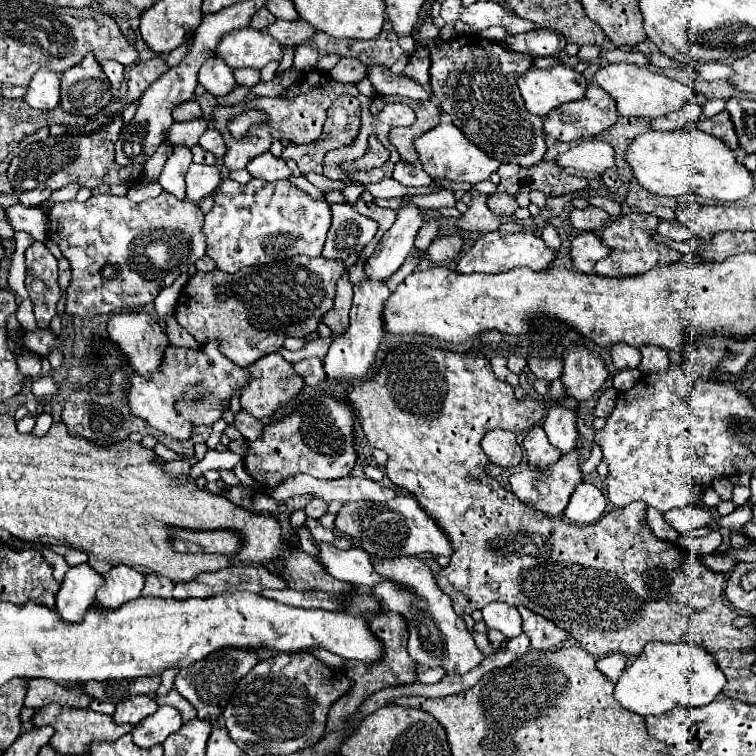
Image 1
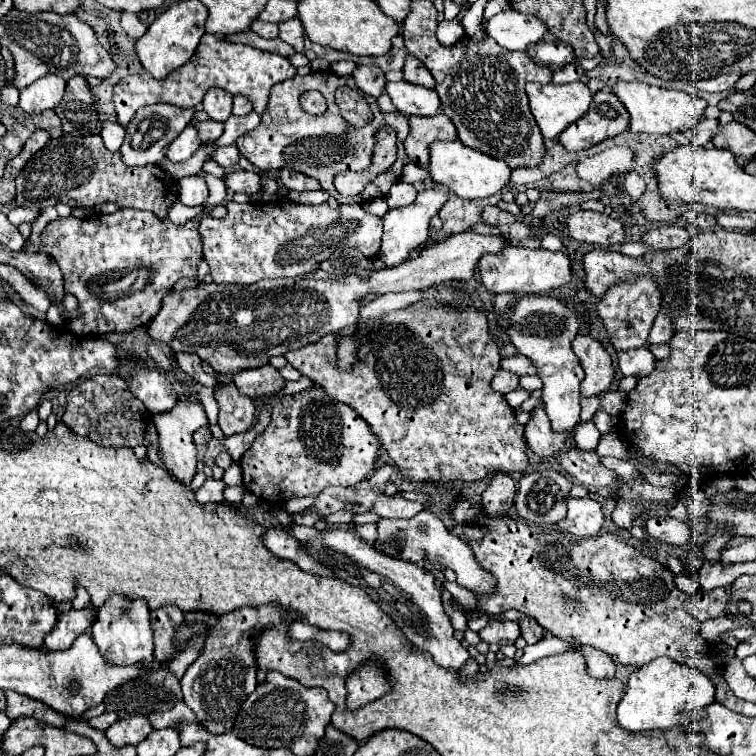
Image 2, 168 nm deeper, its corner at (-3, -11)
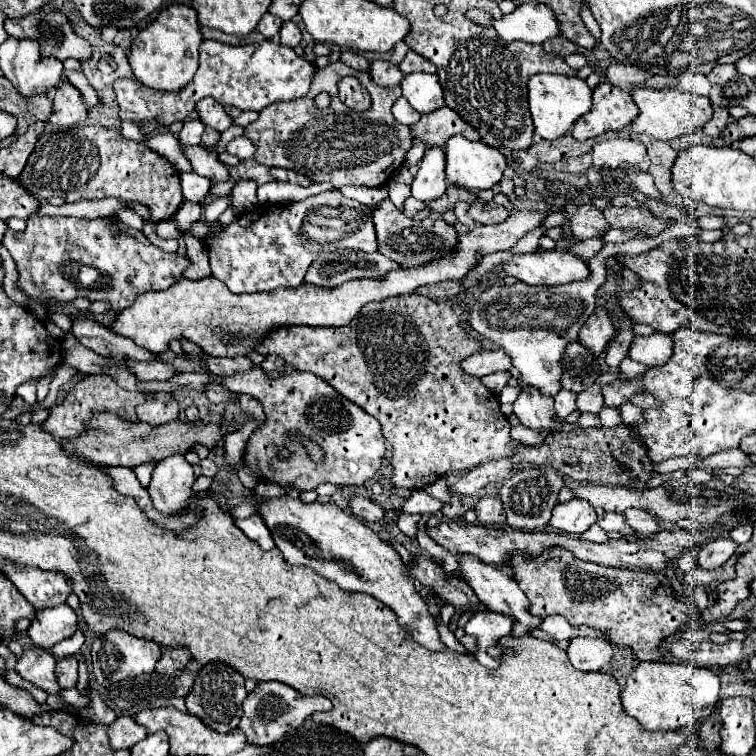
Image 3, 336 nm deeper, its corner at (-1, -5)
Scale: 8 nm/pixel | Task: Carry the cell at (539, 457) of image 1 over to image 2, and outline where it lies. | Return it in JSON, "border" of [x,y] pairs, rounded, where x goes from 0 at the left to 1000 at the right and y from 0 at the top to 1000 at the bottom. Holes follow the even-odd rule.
{"border":[[[708,538],[708,544],[702,544],[700,560],[694,562],[697,586],[700,586],[702,597],[716,604],[737,602],[742,597],[742,591],[747,589],[747,583],[753,581],[753,575],[755,575],[755,570],[734,573],[729,567],[729,560],[726,560],[718,538]]]}

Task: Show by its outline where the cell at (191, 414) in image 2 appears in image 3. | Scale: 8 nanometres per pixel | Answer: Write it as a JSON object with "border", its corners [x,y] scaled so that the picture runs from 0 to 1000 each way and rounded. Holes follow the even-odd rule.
{"border":[[[226,602],[218,604],[218,610],[210,610],[202,620],[200,639],[197,639],[197,655],[202,660],[202,668],[216,681],[231,681],[237,679],[250,657],[250,612],[245,602]]]}

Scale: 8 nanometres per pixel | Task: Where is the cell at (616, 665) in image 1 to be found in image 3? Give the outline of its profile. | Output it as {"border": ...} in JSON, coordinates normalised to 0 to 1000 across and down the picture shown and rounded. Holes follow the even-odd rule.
{"border":[[[763,843],[750,856],[753,872],[763,885],[795,888],[811,869],[811,856],[800,845]]]}

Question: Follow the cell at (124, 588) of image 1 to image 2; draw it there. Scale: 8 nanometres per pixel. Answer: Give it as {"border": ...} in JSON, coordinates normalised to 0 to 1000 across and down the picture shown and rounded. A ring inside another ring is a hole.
{"border":[[[152,787],[147,798],[139,798],[139,803],[128,808],[128,821],[120,829],[120,843],[144,880],[163,882],[187,877],[189,885],[200,885],[202,880],[202,827],[194,798],[189,795],[179,795],[173,803],[168,803],[168,798]]]}

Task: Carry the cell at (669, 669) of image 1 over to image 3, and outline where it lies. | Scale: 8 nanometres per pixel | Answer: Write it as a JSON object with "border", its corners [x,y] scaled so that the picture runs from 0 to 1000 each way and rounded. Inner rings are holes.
{"border":[[[848,874],[835,893],[829,896],[827,911],[821,914],[824,940],[832,948],[840,948],[848,962],[856,967],[880,967],[880,964],[903,964],[919,956],[927,956],[933,948],[940,946],[951,927],[951,893],[935,882],[919,882],[906,877],[858,877]]]}

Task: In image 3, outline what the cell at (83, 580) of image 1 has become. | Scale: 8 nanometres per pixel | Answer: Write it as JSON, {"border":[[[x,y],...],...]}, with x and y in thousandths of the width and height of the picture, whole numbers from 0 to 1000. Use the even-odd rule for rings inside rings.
{"border":[[[78,800],[70,806],[49,808],[49,816],[41,821],[36,840],[54,858],[67,858],[73,851],[97,843],[102,835],[102,813],[91,800]]]}

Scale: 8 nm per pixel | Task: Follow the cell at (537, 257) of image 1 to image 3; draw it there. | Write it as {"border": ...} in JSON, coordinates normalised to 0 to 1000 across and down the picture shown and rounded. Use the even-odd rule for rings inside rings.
{"border":[[[745,332],[679,335],[665,345],[665,361],[684,366],[697,377],[742,377],[769,372],[779,364],[779,353],[761,337]]]}

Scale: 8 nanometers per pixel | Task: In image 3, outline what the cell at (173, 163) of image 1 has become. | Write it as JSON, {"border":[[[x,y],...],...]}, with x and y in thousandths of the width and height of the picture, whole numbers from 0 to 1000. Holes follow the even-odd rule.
{"border":[[[247,160],[242,171],[237,173],[237,189],[239,192],[266,192],[266,179],[269,179],[269,163],[261,160]]]}

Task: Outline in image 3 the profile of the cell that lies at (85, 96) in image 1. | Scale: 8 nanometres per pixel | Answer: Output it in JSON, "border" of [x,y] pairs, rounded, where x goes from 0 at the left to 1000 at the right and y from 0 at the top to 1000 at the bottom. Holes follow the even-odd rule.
{"border":[[[83,104],[83,110],[73,118],[70,136],[73,144],[65,163],[73,168],[97,168],[115,157],[115,139],[110,136],[110,128],[89,104]]]}

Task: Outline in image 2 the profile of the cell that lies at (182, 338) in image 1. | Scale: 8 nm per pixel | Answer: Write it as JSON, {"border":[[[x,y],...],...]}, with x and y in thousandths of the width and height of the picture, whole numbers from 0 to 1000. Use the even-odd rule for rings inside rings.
{"border":[[[234,467],[231,475],[234,475],[234,485],[237,485],[245,496],[250,496],[255,504],[261,504],[261,507],[266,507],[266,509],[271,509],[271,512],[284,512],[284,509],[287,509],[287,501],[266,488],[266,475],[263,475],[261,470]]]}

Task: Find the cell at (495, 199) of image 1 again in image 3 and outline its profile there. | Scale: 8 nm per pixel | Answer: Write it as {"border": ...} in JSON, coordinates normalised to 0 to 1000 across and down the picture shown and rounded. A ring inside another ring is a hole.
{"border":[[[628,266],[620,279],[618,279],[631,295],[639,295],[639,298],[647,298],[647,295],[663,295],[673,287],[673,279],[663,271],[655,271],[655,269],[647,269],[647,266]]]}

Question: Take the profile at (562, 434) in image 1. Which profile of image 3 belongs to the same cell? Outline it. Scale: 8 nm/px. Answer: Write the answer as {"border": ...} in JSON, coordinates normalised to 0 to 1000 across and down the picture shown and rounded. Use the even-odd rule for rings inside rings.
{"border":[[[919,290],[894,292],[866,313],[836,316],[824,321],[803,321],[782,345],[779,366],[774,372],[758,372],[737,380],[713,380],[681,374],[676,380],[652,377],[634,390],[623,403],[615,430],[628,435],[634,443],[649,448],[679,475],[679,485],[689,491],[692,504],[708,512],[713,520],[734,525],[742,512],[745,496],[745,472],[753,454],[763,448],[769,430],[787,409],[787,385],[800,374],[800,340],[811,337],[845,337],[870,327],[880,319],[919,311],[925,298]]]}

